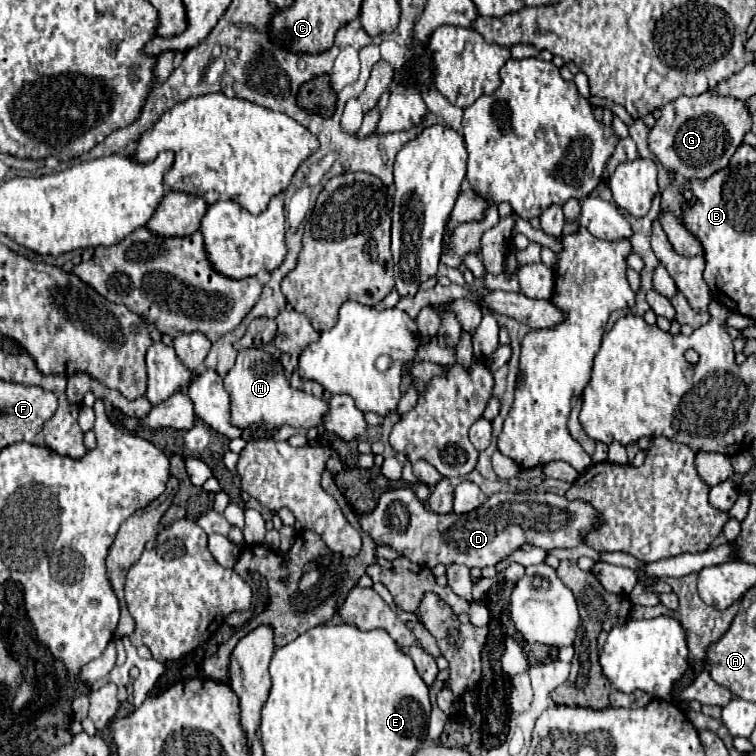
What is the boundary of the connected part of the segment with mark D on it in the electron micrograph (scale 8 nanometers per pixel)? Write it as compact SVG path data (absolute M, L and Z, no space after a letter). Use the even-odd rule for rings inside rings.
M399 488L383 492L375 510L359 516L359 524L375 540L375 544L391 546L413 564L427 568L435 568L437 564L485 568L495 566L501 558L523 544L533 544L543 550L581 546L587 532L599 526L599 512L587 502L567 500L553 492L497 492L479 508L463 516L441 516L435 512L429 514L411 488Z

